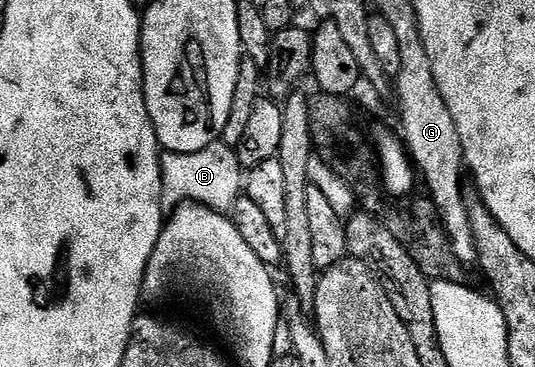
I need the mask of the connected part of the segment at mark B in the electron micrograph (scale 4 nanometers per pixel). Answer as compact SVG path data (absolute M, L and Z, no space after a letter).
M221 141L211 143L198 153L163 152L160 168L163 179L162 205L166 213L188 202L201 203L221 213L231 212L244 187L244 169L237 159L235 148Z

